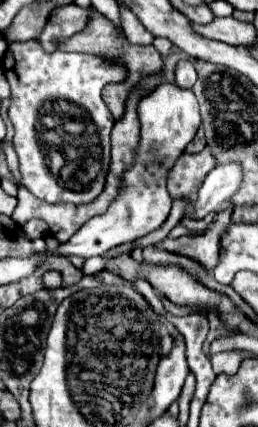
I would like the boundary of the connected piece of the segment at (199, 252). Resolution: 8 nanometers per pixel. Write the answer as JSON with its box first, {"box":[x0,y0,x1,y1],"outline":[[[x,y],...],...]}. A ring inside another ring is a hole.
{"box":[154,206,232,272],"outline":[[[232,206],[224,212],[216,214],[216,220],[208,226],[204,236],[182,236],[182,238],[164,238],[162,242],[154,244],[158,250],[166,250],[172,254],[180,254],[186,258],[196,260],[202,268],[208,272],[214,270],[218,262],[218,244],[220,244],[220,234],[226,230],[230,224],[232,216]]]}

